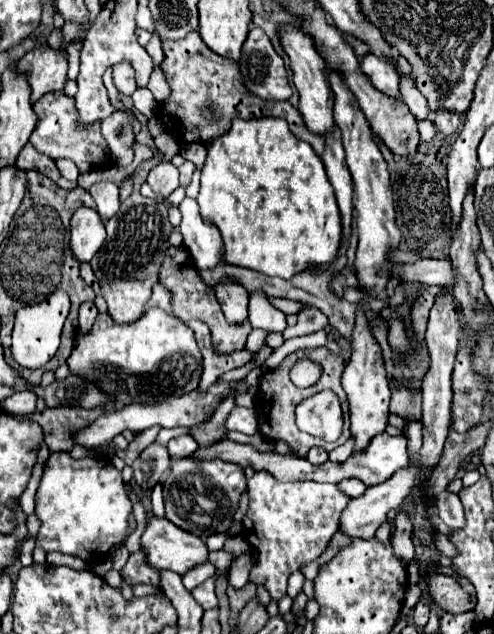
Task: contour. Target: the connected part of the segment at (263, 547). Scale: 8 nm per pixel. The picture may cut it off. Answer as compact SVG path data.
M258 470L248 480L248 496L250 508L242 520L244 538L256 548L258 560L250 572L250 580L264 584L270 596L280 600L286 594L288 576L304 564L314 562L326 550L350 496L338 484L320 484L314 480L280 482L266 470Z

